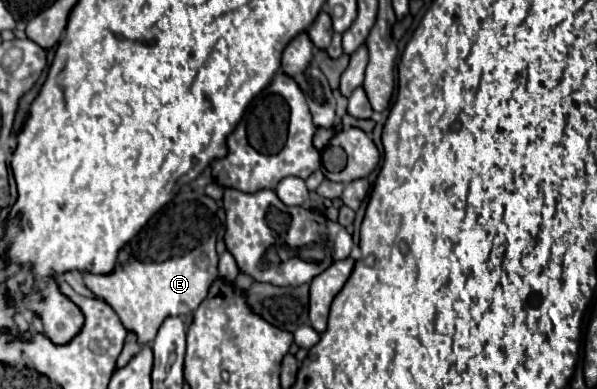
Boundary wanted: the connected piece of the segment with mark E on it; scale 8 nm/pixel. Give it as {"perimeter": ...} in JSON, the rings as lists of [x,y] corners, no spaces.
{"perimeter":[[[184,184],[176,196],[158,210],[150,222],[118,252],[116,266],[110,274],[92,274],[82,272],[84,284],[102,300],[106,300],[114,312],[120,316],[124,328],[128,332],[138,334],[138,344],[148,344],[154,340],[160,324],[168,316],[182,316],[194,312],[200,302],[208,296],[212,282],[218,278],[218,254],[216,254],[216,238],[218,238],[218,218],[216,218],[216,202],[204,194],[202,188],[192,184]]]}

